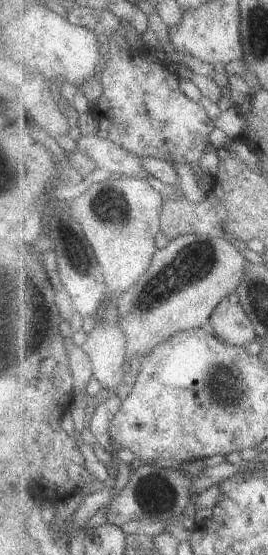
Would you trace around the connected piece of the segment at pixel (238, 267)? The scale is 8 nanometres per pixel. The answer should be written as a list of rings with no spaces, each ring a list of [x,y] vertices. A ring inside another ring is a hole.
[[[186,233],[158,251],[146,275],[120,299],[120,327],[127,339],[126,359],[130,367],[143,360],[164,339],[184,330],[208,327],[210,317],[246,277],[248,260],[226,238]],[[174,281],[176,287],[174,287]]]

